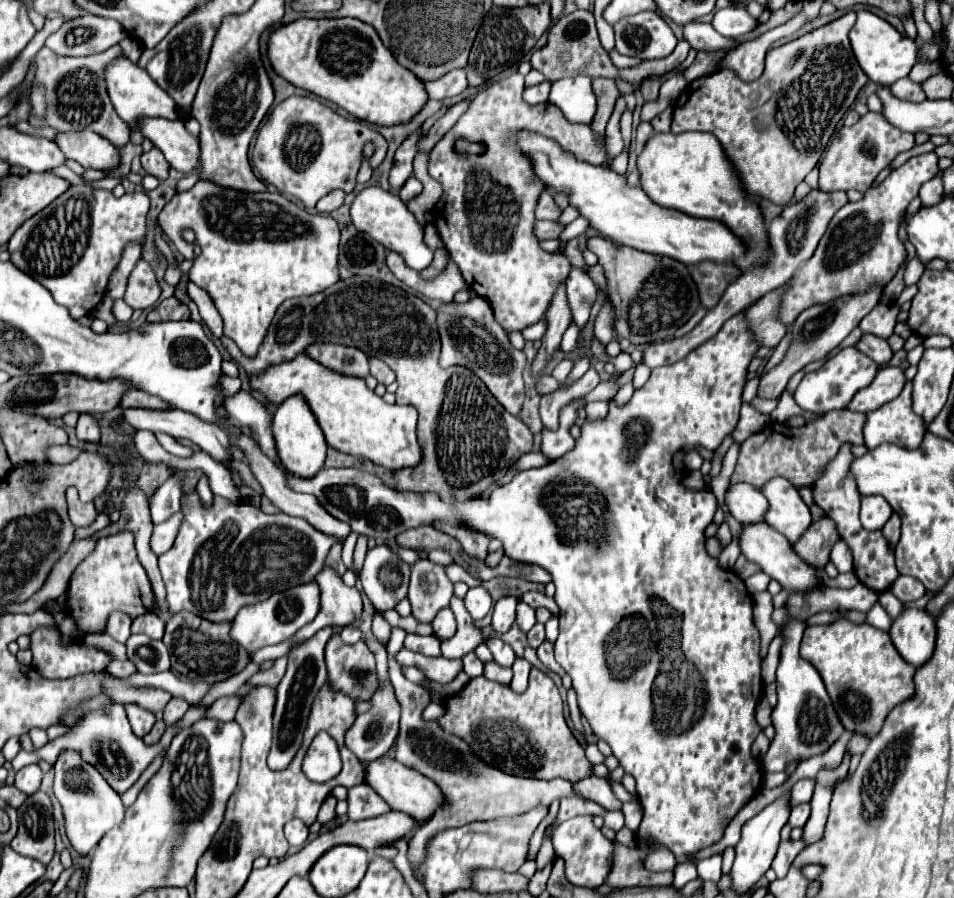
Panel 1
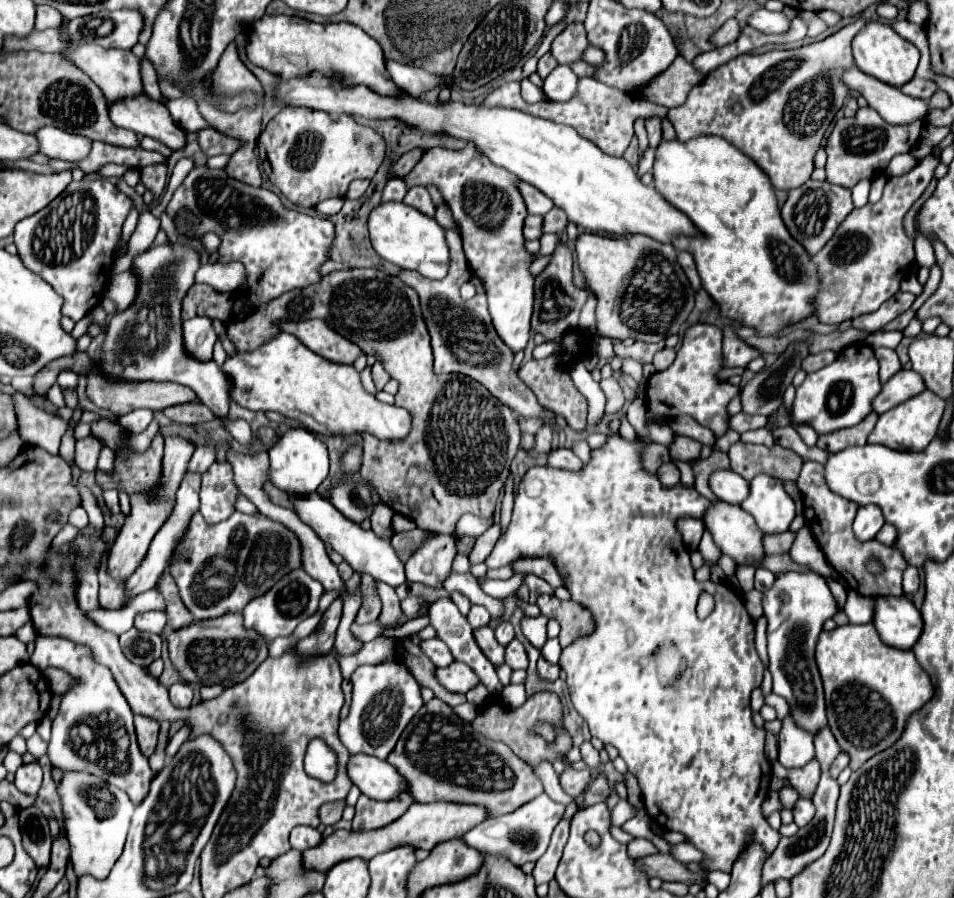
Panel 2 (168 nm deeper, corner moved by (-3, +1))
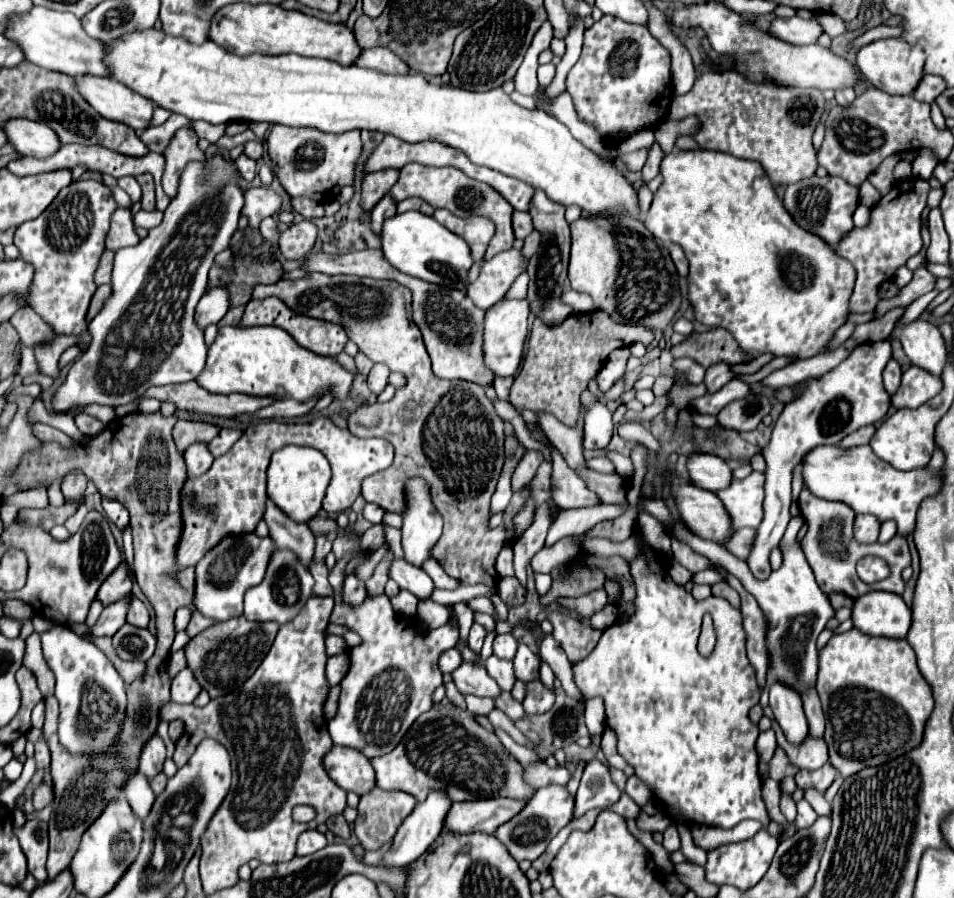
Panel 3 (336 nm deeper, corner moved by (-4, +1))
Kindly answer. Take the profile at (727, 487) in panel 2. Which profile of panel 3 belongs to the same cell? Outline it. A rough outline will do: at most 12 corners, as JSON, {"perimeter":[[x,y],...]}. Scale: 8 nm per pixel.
{"perimeter":[[694,454],[688,472],[696,486],[718,492],[732,468],[718,456]]}

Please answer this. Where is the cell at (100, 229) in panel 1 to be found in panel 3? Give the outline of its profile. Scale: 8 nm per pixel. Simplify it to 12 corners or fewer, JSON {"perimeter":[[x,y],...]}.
{"perimeter":[[74,180],[14,244],[30,306],[82,334],[118,204]]}

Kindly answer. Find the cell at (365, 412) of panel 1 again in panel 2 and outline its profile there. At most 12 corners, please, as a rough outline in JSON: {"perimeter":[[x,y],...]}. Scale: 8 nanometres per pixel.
{"perimeter":[[285,332],[227,356],[229,398],[319,434],[401,438],[409,412]]}

